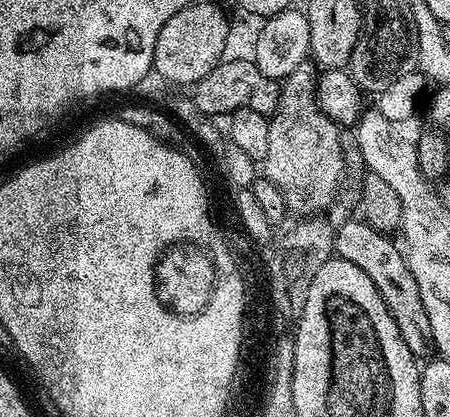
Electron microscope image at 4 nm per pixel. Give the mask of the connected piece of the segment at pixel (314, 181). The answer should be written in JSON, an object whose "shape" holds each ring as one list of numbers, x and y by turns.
{"shape":[[270,115,268,122,268,147,263,159,263,176,279,188,286,209,294,217,324,213,325,207,338,199,332,185,342,180,344,172,341,171,345,168,338,125,329,117,323,118,323,122,277,122]]}

